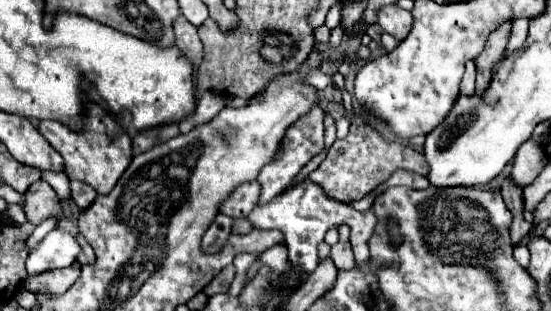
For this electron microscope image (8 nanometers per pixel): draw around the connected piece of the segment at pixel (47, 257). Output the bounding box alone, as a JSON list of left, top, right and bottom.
[25,228,79,276]

